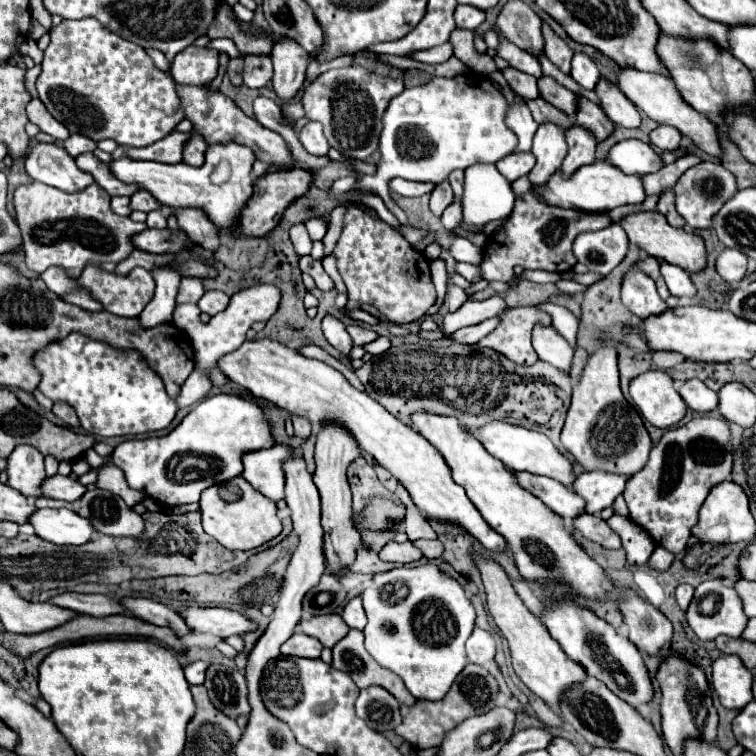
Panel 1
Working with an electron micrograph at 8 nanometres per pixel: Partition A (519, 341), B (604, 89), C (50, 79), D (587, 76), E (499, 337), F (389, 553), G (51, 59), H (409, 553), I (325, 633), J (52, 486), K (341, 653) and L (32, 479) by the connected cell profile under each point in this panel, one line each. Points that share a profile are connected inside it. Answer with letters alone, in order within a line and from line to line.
A E
B
C G
D
F H
I
J
K
L

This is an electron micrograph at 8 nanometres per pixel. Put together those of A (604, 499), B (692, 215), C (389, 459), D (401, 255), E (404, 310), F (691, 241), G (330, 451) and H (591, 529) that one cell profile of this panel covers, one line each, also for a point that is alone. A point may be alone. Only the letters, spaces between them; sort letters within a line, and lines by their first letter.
A
B
C
D E
F
G
H

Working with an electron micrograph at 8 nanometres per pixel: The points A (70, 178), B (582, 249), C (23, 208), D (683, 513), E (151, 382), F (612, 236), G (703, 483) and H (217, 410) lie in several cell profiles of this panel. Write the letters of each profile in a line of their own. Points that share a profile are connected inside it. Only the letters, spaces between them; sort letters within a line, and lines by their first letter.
A
B F
C
D G
E
H

